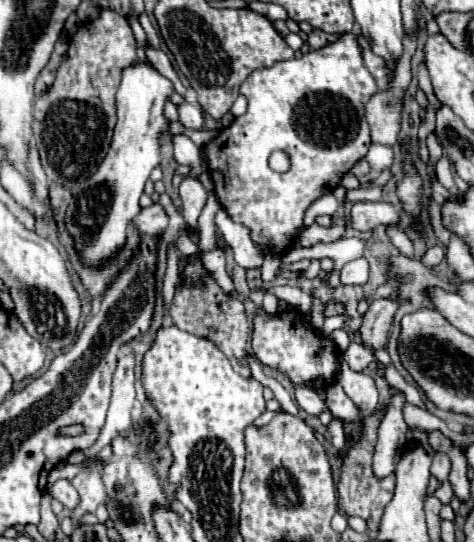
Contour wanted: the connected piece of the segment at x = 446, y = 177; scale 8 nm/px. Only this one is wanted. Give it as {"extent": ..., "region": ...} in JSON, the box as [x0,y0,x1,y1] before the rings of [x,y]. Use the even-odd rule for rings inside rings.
{"extent":[436,155,454,189],"region":[[[446,155],[438,161],[438,165],[436,165],[436,175],[438,175],[438,181],[440,181],[446,189],[452,189],[452,187],[454,187],[454,179],[452,179],[452,173],[450,173],[450,161],[448,161]]]}

